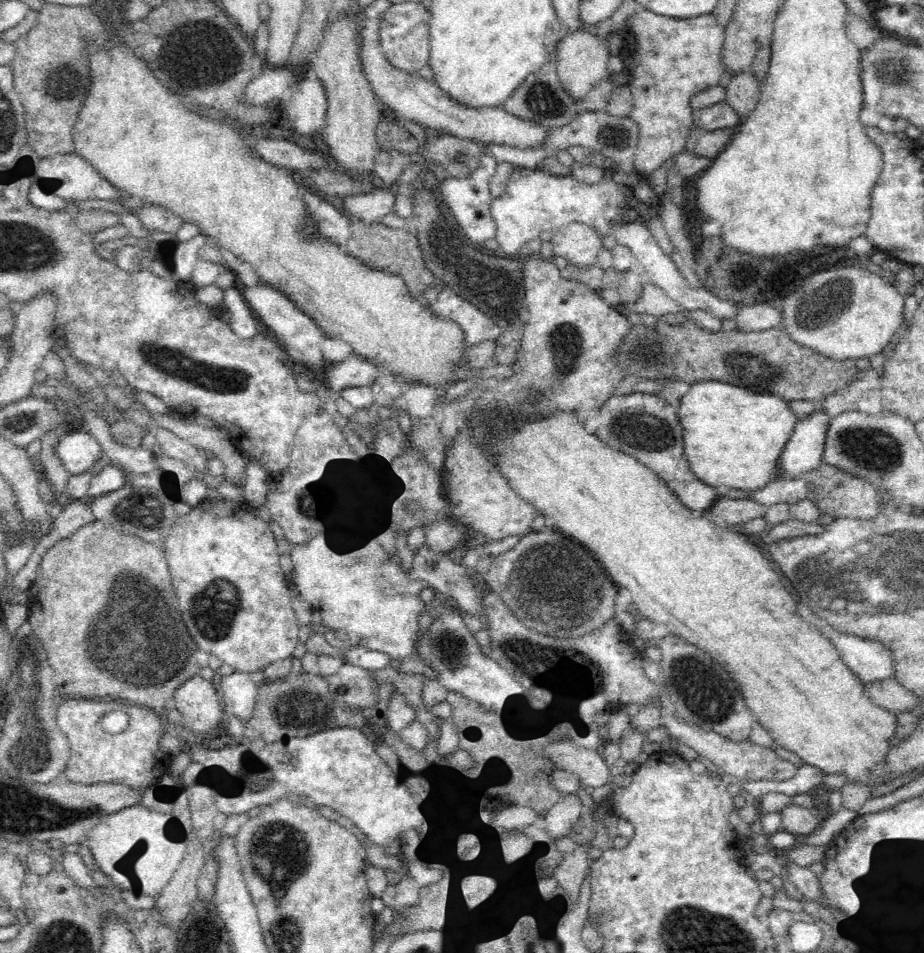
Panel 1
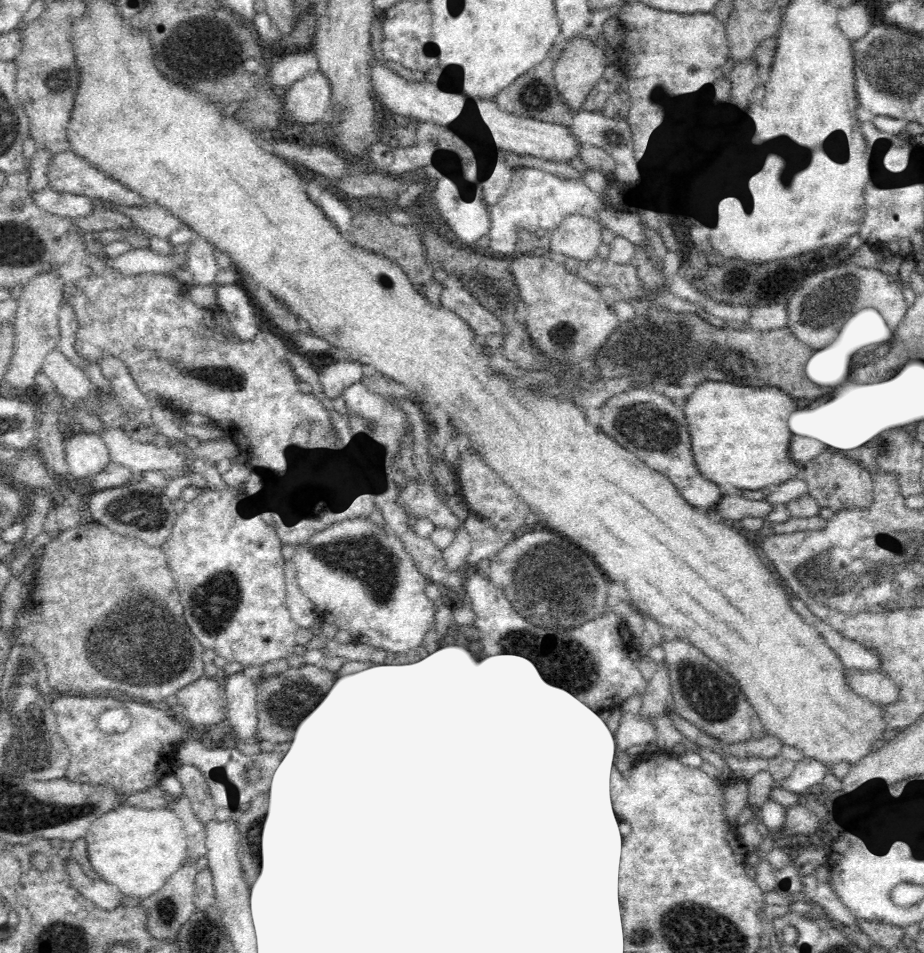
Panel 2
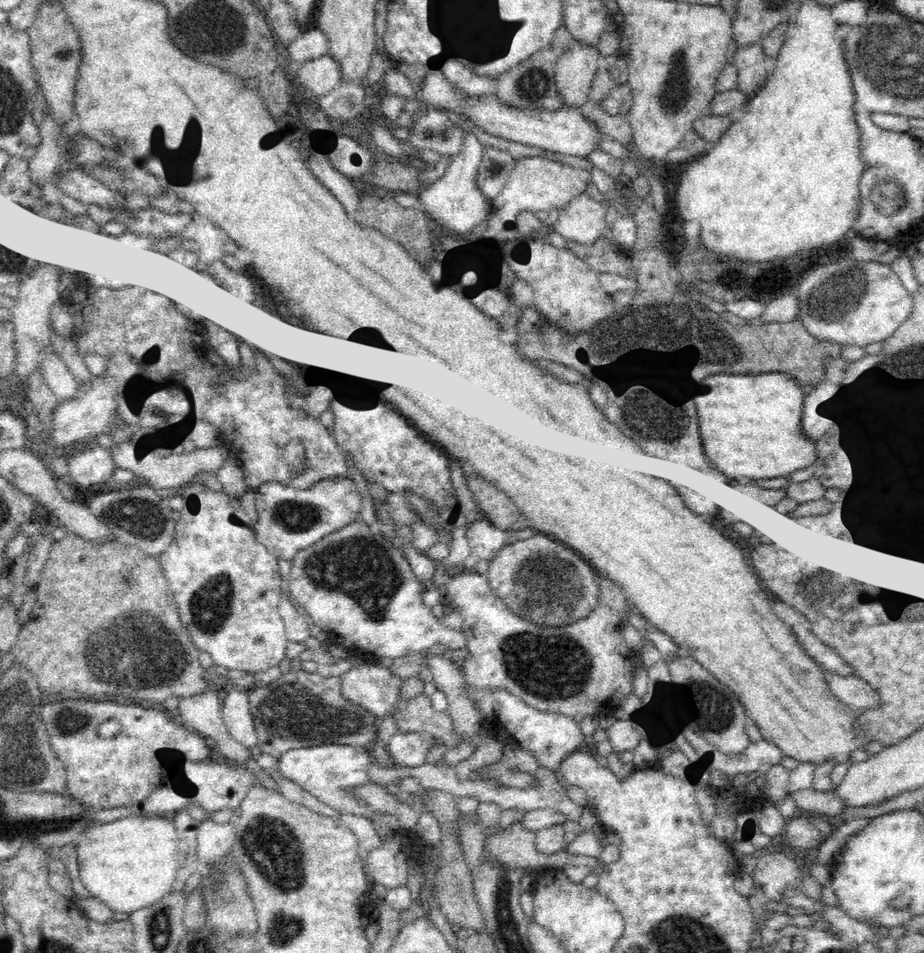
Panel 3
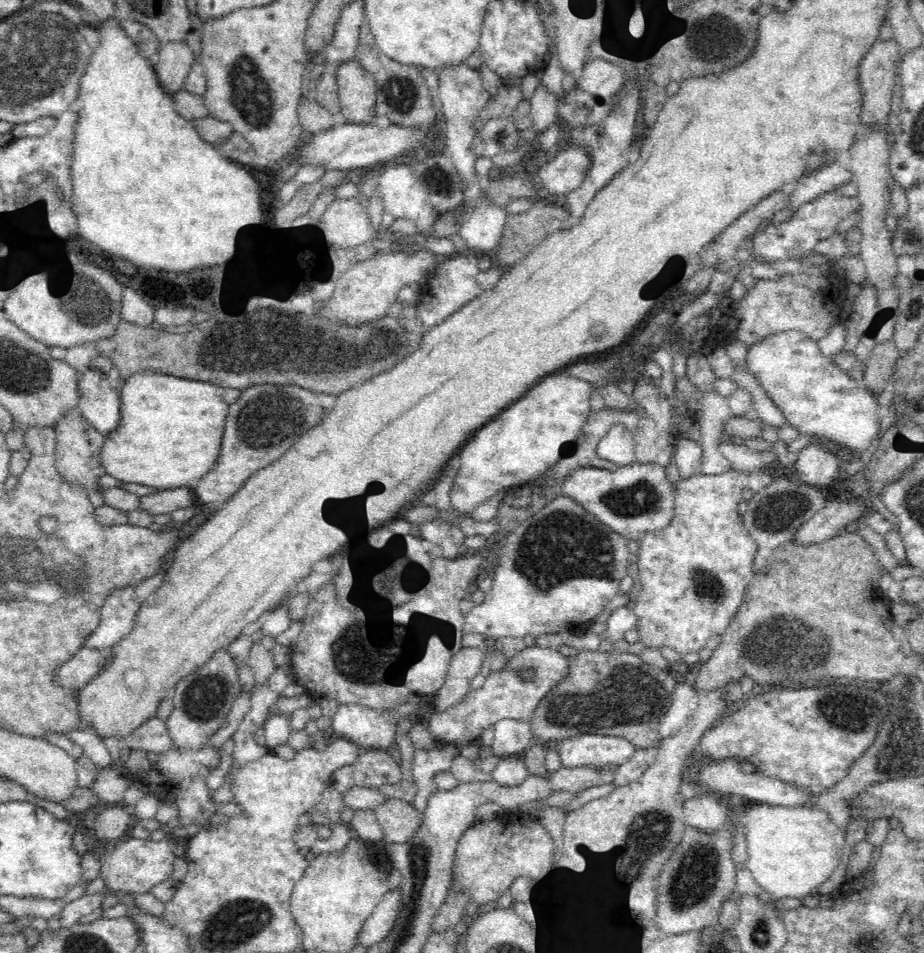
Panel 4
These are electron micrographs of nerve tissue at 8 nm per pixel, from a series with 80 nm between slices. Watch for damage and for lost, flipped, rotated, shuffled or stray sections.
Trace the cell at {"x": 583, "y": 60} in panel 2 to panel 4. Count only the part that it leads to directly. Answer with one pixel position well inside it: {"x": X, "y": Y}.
{"x": 356, "y": 91}

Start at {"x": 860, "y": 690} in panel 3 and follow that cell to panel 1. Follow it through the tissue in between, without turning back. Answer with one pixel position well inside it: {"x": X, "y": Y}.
{"x": 890, "y": 695}

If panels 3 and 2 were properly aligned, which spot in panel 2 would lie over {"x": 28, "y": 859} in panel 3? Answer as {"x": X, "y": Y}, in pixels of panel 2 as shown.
{"x": 34, "y": 844}

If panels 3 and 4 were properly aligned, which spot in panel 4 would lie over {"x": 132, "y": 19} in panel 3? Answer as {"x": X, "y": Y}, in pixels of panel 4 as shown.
{"x": 800, "y": 41}

